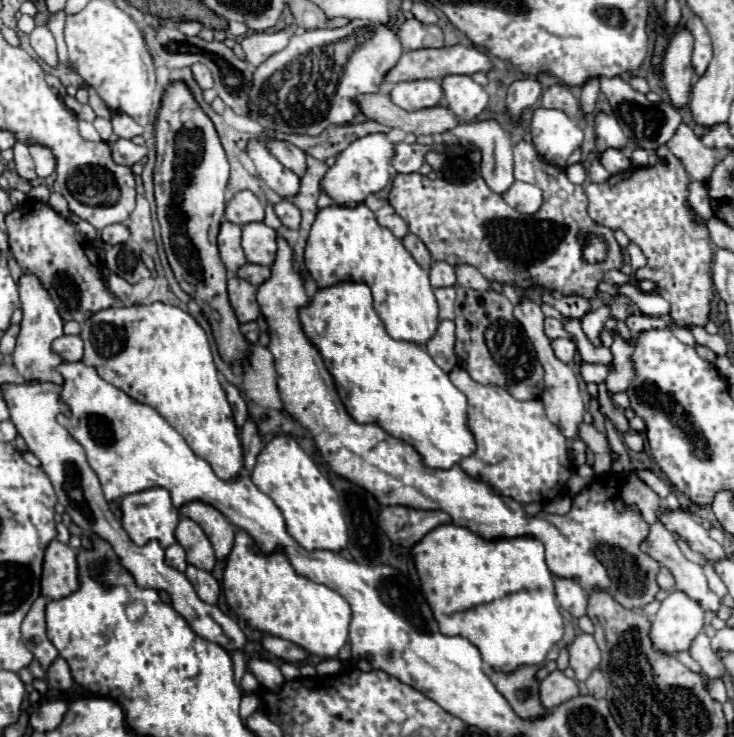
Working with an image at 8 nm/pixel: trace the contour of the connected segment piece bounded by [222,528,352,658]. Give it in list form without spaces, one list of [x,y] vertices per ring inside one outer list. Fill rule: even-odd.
[[[236,530],[234,546],[226,558],[222,590],[230,608],[252,628],[290,640],[310,654],[336,658],[338,650],[348,642],[348,624],[352,618],[348,602],[332,588],[296,574],[282,548],[264,554],[246,530]]]

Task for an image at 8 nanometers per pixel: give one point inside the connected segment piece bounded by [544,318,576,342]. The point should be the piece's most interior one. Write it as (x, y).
(554, 328)

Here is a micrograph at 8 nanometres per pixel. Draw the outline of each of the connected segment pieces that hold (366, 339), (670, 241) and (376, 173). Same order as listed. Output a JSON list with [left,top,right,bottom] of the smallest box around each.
[[300,282,476,468],[586,146,714,326],[322,134,394,206]]

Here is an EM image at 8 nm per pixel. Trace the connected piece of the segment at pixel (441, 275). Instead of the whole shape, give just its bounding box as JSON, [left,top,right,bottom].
[430,262,456,288]

